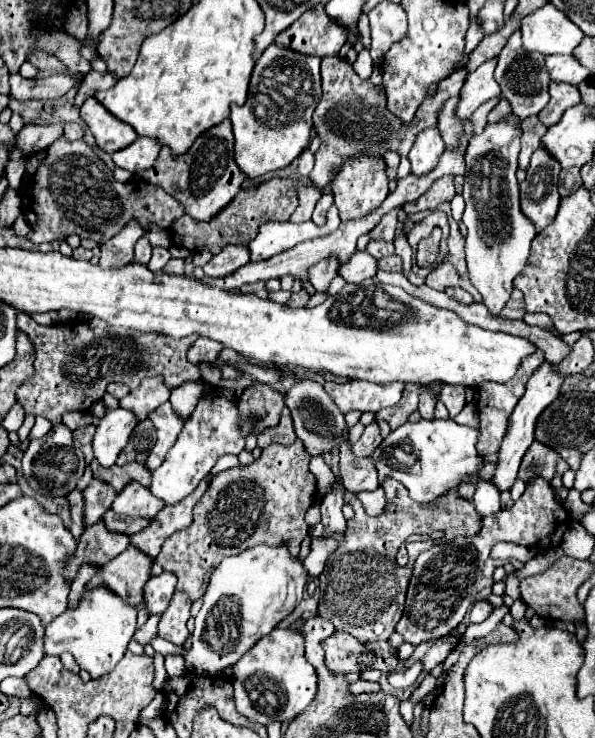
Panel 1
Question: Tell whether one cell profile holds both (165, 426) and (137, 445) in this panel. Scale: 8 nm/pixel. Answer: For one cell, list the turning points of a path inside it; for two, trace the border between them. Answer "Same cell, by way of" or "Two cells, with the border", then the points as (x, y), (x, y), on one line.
Two cells, with the border (145, 463), (157, 440), (157, 432), (155, 426), (148, 417)

